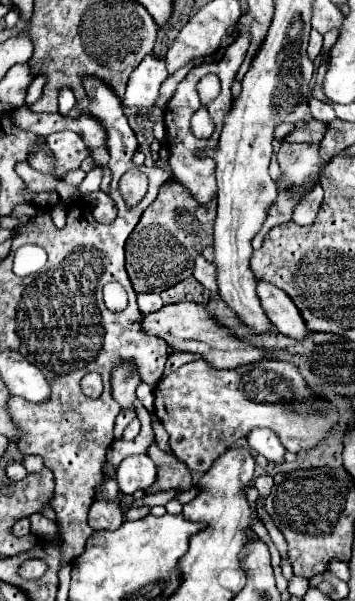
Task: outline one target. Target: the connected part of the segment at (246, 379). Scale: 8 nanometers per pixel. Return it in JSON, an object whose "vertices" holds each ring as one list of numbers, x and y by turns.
{"vertices":[[269,359,225,371,213,369,205,361,185,363,157,383,155,415,169,433,173,453,197,473,205,473,219,453,227,451,239,439,245,439,255,427,271,429,287,451,299,453,301,449,317,445,339,421,339,411,331,403,319,401,317,395,307,389,295,365]]}

